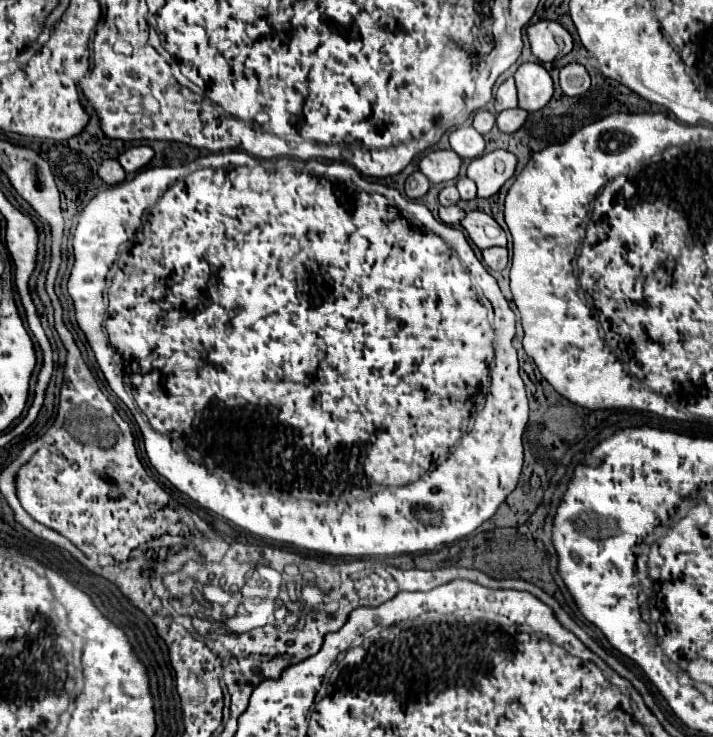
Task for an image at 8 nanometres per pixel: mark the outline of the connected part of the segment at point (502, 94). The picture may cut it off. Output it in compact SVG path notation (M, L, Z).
M508 78L496 94L496 102L494 102L496 112L502 112L506 108L518 108L518 96L516 96L516 84L514 78Z

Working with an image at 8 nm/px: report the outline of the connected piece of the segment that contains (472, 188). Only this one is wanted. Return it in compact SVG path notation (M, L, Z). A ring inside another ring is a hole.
M460 178L460 180L456 182L456 188L458 188L462 200L472 200L472 198L476 198L476 184L474 184L474 180L470 180L470 178Z

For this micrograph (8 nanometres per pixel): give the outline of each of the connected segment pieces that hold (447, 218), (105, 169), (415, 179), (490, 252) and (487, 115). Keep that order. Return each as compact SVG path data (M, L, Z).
M440 206L440 220L450 224L450 226L458 226L460 220L464 218L464 210L460 206Z
M104 160L104 162L102 162L102 166L98 168L98 176L100 176L106 184L116 186L116 184L124 182L126 172L124 172L124 168L120 166L120 162L118 162L118 160Z
M414 172L412 176L408 176L406 180L406 196L408 198L422 198L430 188L430 180L422 174L422 172Z
M486 248L482 252L484 262L490 266L490 270L502 272L508 266L508 250L506 248Z
M480 110L476 116L474 116L474 128L480 132L480 134L488 134L492 130L496 122L496 116L488 110Z

